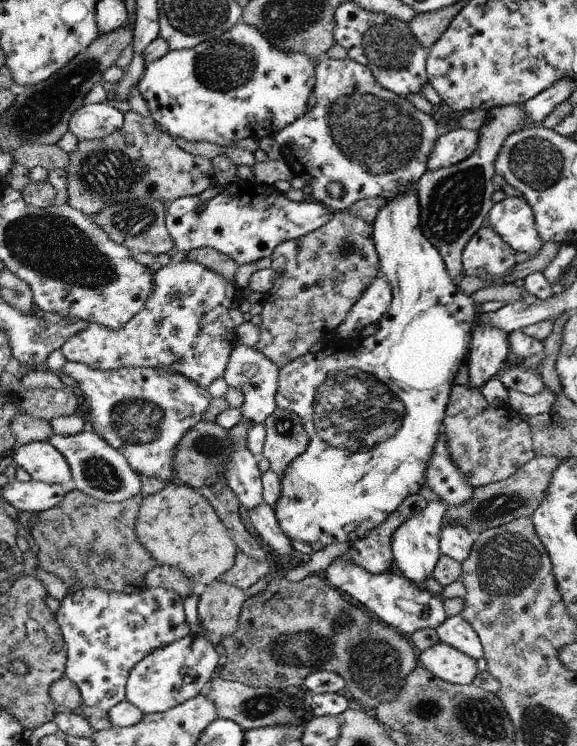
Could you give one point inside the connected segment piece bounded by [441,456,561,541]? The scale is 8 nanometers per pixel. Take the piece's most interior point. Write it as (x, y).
(491, 505)

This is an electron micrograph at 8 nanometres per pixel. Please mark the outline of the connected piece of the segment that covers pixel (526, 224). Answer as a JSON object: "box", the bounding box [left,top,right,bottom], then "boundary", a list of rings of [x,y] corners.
{"box":[485,197,543,257],"boundary":[[[523,197],[508,198],[493,204],[485,224],[511,250],[535,257],[543,248],[537,235],[532,211]]]}

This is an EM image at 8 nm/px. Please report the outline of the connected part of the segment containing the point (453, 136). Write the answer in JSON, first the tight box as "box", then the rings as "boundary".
{"box":[427,127,479,170],"boundary":[[[458,127],[437,137],[427,158],[427,170],[447,168],[471,156],[477,148],[479,134]]]}

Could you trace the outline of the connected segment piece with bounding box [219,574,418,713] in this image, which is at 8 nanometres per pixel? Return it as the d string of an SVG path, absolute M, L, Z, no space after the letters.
M309 574L298 582L275 576L263 591L245 600L238 614L235 632L229 638L223 638L219 652L226 658L226 663L220 668L220 677L248 687L291 690L301 688L308 674L331 671L345 681L347 692L351 694L350 700L357 701L360 708L371 713L377 704L393 702L405 677L418 664L405 636L379 621L315 574Z

